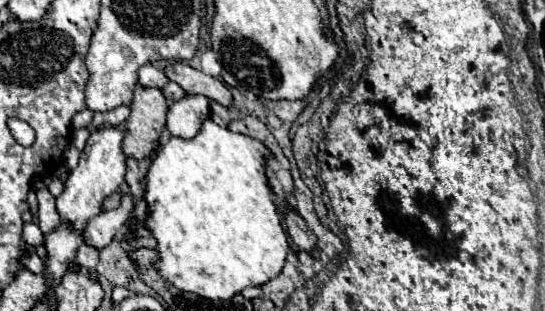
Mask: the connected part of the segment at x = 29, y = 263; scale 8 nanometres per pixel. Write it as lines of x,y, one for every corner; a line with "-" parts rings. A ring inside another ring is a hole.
25,254
25,268
35,274
41,274
45,270
45,262
37,254

